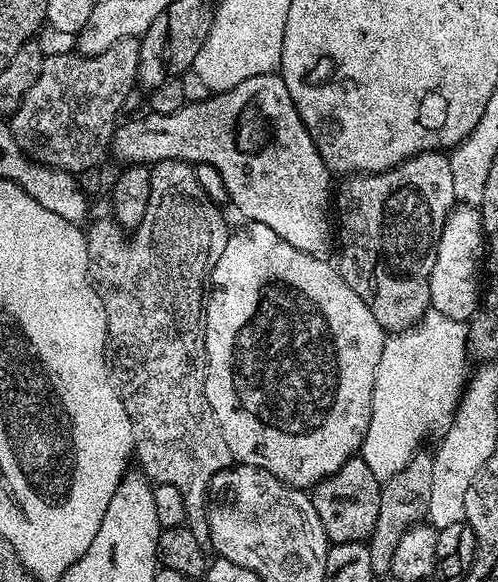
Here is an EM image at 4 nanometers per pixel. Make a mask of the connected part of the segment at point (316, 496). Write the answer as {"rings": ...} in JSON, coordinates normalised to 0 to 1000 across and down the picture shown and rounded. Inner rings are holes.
{"rings":[[[713,780],[705,790],[691,794],[675,814],[651,821],[631,833],[622,845],[627,869],[643,883],[643,897],[655,912],[655,926],[665,935],[683,931],[741,930],[747,911],[755,904],[755,883],[763,883],[763,849],[769,826],[747,814],[725,782]]]}

